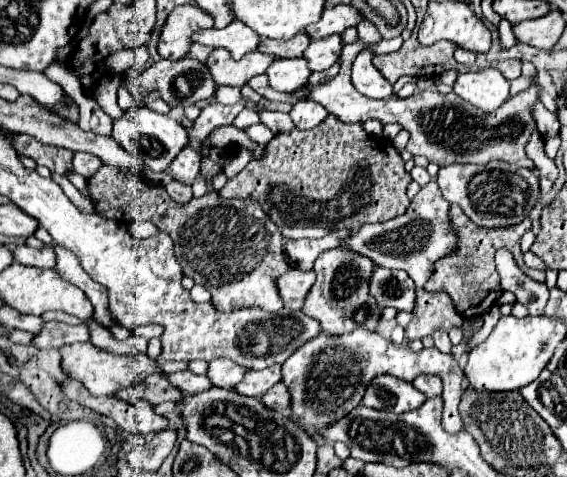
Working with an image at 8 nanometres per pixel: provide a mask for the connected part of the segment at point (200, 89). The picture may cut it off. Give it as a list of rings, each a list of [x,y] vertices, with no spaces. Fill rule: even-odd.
[[[160,59],[158,63],[150,65],[148,69],[144,69],[138,77],[138,83],[148,87],[148,89],[158,89],[162,99],[168,105],[196,105],[198,101],[206,101],[212,99],[216,93],[216,83],[208,71],[208,65],[204,61],[198,59],[180,59],[180,61],[168,61],[168,59]]]

